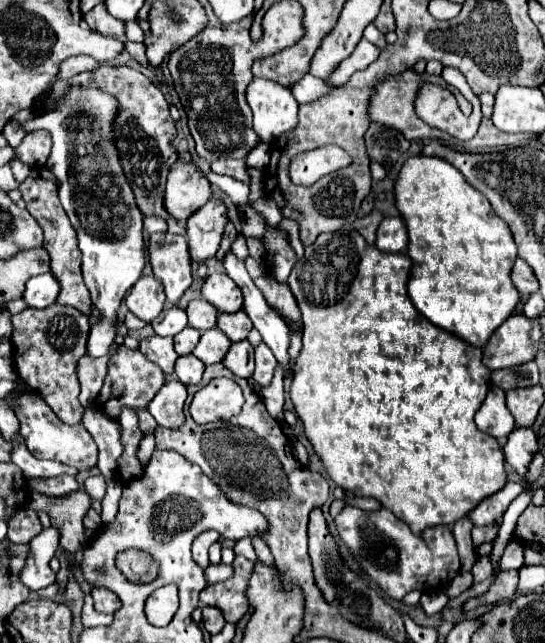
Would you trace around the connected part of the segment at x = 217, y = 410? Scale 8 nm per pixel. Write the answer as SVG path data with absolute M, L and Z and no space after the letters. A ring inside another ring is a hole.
M217 377L199 389L189 405L189 413L195 423L227 421L239 415L243 405L241 387L233 379Z

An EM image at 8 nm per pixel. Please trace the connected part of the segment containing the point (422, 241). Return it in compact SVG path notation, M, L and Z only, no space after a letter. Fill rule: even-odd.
M407 157L397 173L393 195L409 235L407 255L413 265L407 291L413 305L433 325L467 339L475 347L483 347L489 335L511 315L519 303L519 291L509 279L509 271L517 259L517 245L507 223L493 213L491 203L483 193L473 189L451 163L439 157Z

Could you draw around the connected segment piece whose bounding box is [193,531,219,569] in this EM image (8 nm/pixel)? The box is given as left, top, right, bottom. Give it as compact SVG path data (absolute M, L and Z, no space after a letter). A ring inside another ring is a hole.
M205 531L201 533L195 541L193 541L193 559L197 559L197 565L201 569L207 569L209 567L209 557L207 557L207 549L219 541L219 535L217 531Z

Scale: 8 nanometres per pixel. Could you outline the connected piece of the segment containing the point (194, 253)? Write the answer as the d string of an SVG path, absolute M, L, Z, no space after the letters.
M211 199L187 219L187 243L193 263L205 263L215 257L221 243L227 209L221 201Z

